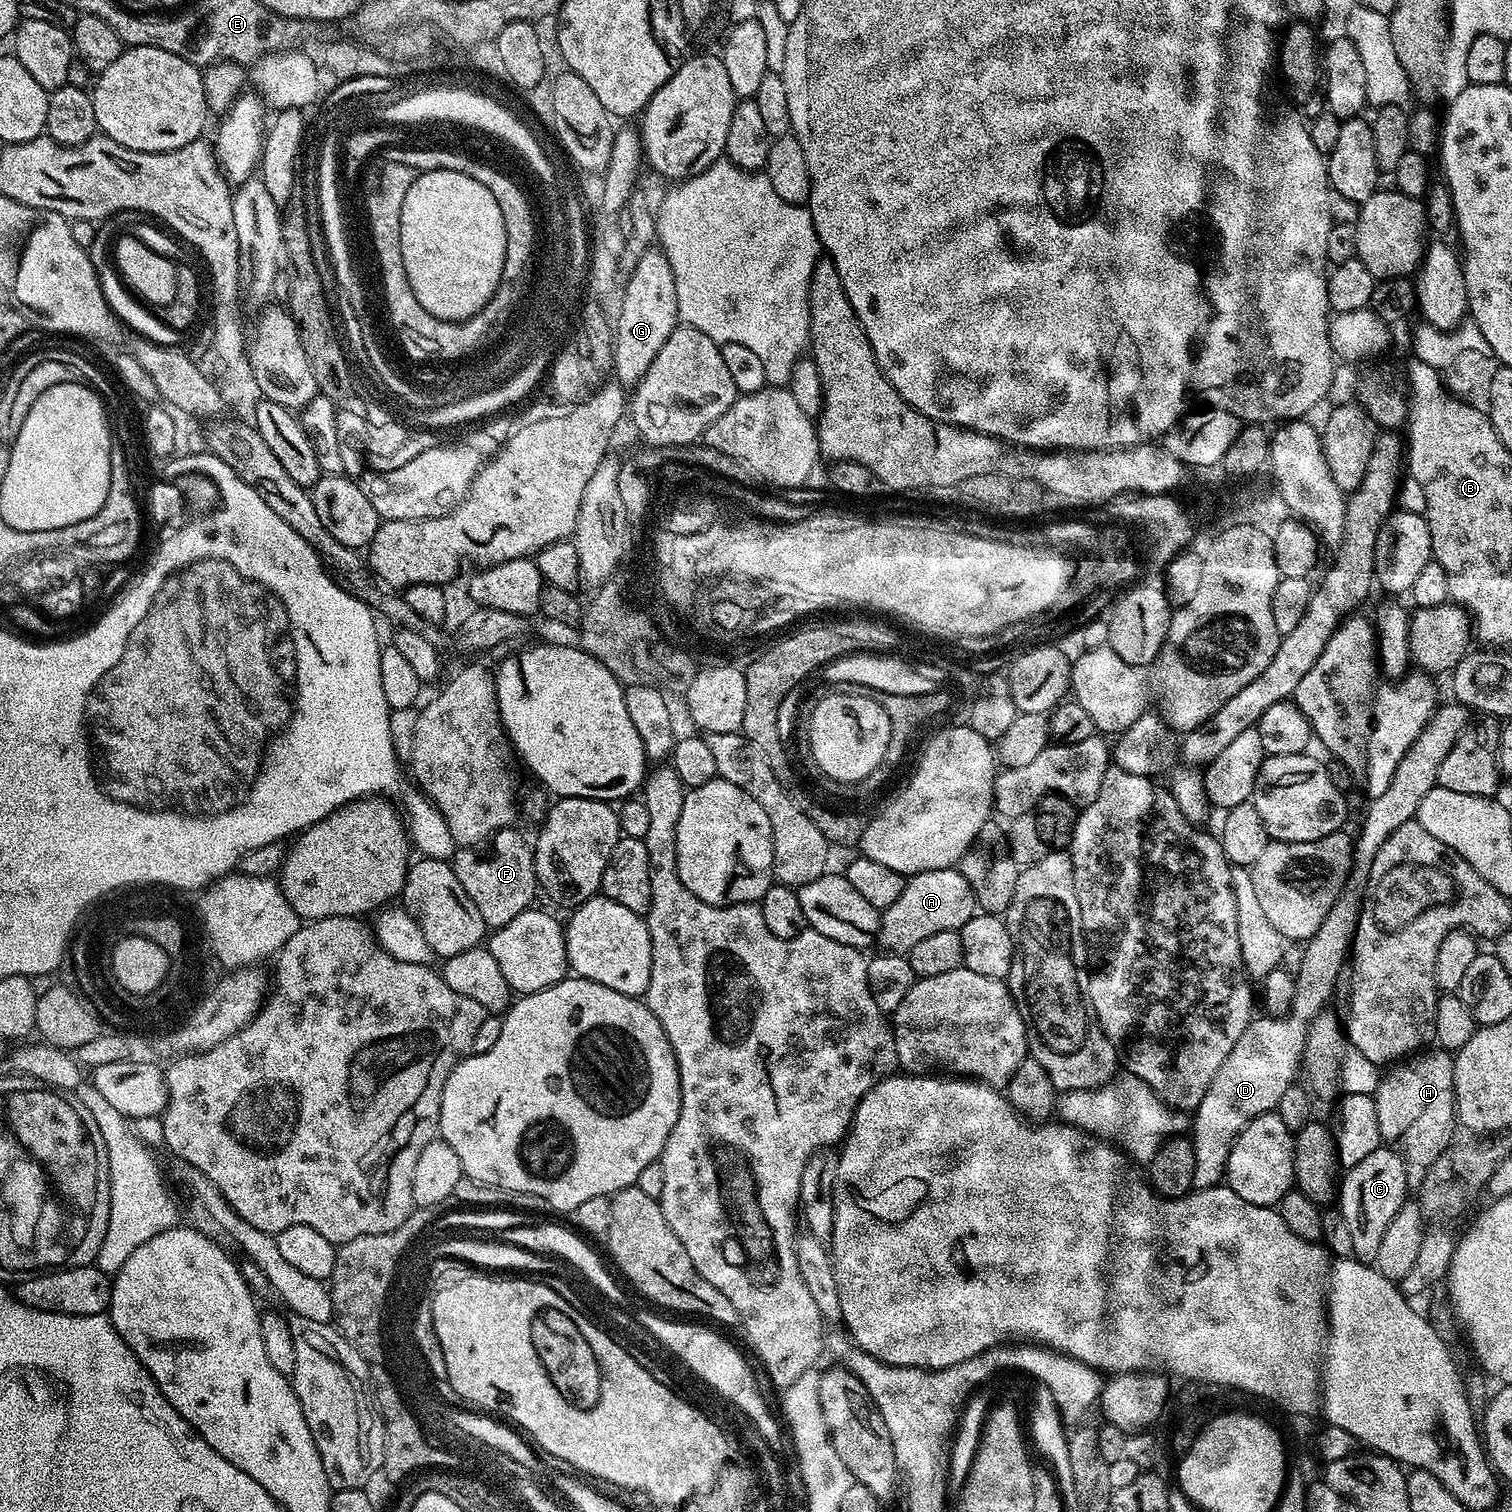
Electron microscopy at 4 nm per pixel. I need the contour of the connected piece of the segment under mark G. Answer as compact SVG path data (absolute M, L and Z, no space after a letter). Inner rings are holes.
M649 246L641 254L640 259L631 265L631 268L632 277L629 278L628 285L624 288L624 297L620 300L620 313L617 314L616 318L614 316L614 335L612 338L611 375L614 377L615 383L621 384L626 390L631 390L636 387L638 382L642 382L646 370L650 370L650 362L654 362L658 350L662 350L662 346L666 346L666 338L670 338L670 334L678 327L680 320L674 274L670 270L670 262L666 258L666 254L659 247Z

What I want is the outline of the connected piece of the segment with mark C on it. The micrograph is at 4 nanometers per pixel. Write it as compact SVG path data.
M1395 1147L1376 1148L1374 1154L1362 1158L1358 1166L1347 1169L1338 1184L1338 1211L1346 1218L1346 1226L1350 1229L1352 1256L1366 1265L1371 1265L1378 1258L1378 1250L1390 1222L1394 1221L1410 1196L1403 1155L1392 1148Z

